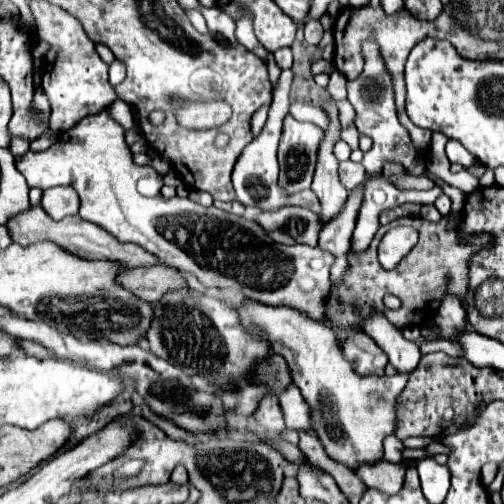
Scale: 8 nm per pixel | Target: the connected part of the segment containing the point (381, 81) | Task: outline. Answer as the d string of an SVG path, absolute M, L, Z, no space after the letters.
M374 39L362 41L362 55L364 55L364 71L360 73L358 79L348 81L348 101L356 109L356 127L362 129L362 133L374 141L372 149L364 155L362 165L364 165L368 177L378 177L382 171L382 165L388 161L402 163L410 173L422 175L424 161L422 161L420 153L416 151L416 147L412 145L408 131L398 121L396 105L394 105L392 77L384 65L378 43Z

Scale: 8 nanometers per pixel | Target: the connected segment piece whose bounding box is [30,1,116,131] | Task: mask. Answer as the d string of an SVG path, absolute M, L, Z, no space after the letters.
M32 1L30 9L36 17L38 37L50 45L44 57L42 87L52 105L52 131L68 131L80 119L100 113L108 103L112 103L112 99L116 99L116 93L108 81L108 65L100 59L94 43L88 39L76 17L48 1Z

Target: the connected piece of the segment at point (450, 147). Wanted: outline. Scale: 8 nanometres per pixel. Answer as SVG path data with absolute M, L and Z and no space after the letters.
M448 141L446 143L446 155L450 159L450 163L460 163L464 165L464 147L456 141Z

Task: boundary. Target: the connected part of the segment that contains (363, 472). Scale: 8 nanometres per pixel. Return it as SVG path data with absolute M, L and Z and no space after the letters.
M380 461L376 467L360 467L358 475L366 487L374 487L386 495L396 495L404 483L405 467L398 463Z

